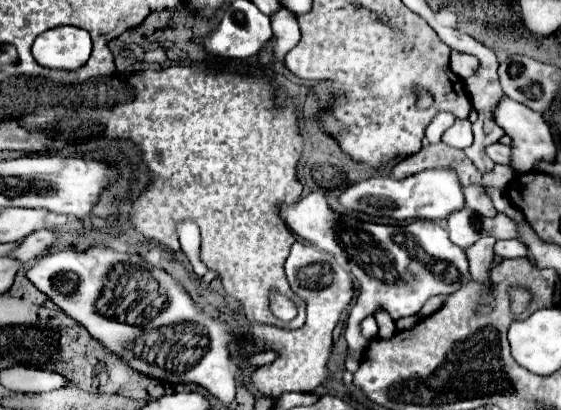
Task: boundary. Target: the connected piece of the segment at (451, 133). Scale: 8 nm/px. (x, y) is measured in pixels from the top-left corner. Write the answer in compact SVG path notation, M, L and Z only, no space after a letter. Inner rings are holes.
M456 120L452 128L448 128L442 134L442 142L452 146L452 148L468 148L472 142L472 130L470 130L470 122L468 120Z

